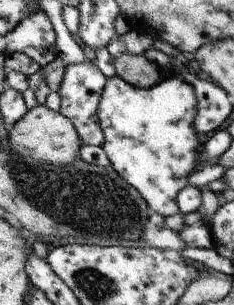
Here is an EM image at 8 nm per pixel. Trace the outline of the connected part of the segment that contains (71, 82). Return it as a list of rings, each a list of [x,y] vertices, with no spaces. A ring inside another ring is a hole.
[[[86,61],[78,65],[66,65],[64,76],[60,84],[59,114],[65,117],[74,128],[82,145],[100,147],[103,135],[97,124],[96,112],[99,97],[105,84],[105,77],[96,69],[94,62]]]

